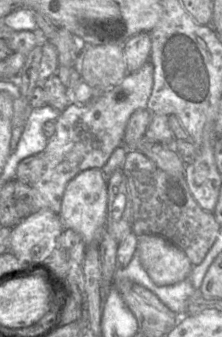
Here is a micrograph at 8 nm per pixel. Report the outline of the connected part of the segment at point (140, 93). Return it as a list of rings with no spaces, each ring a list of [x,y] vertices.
[[[147,61],[140,69],[128,73],[122,82],[103,91],[92,104],[70,103],[56,119],[56,129],[43,150],[45,170],[33,188],[33,213],[48,209],[56,214],[61,205],[67,184],[86,169],[102,169],[113,151],[123,145],[126,125],[138,109],[147,108],[153,88],[154,67]]]

